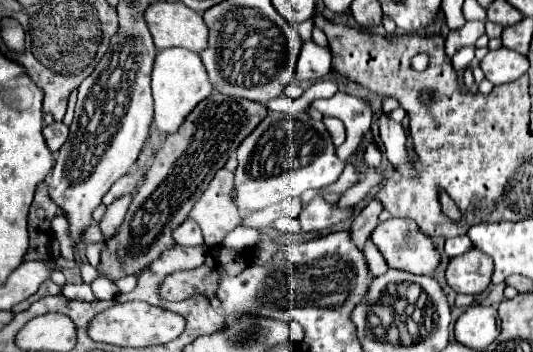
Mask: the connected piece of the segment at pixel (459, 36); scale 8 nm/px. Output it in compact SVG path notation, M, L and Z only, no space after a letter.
M471 21L465 23L461 29L449 31L447 35L447 43L445 43L445 51L449 57L453 57L459 49L475 45L475 41L485 33L485 23L483 21Z

